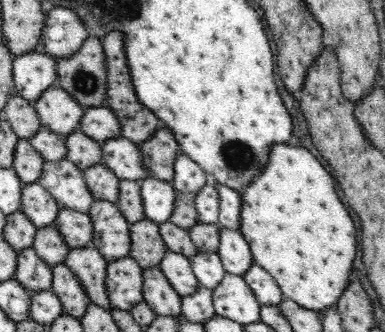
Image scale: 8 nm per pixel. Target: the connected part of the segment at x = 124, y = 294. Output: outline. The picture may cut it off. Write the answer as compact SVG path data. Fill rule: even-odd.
M131 256L107 264L107 293L111 308L129 311L143 302L144 268Z

